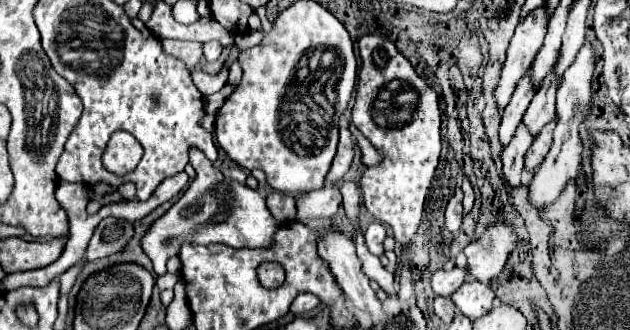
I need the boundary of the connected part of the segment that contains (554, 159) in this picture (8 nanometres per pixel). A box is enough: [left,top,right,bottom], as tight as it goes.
[529,41,595,207]

